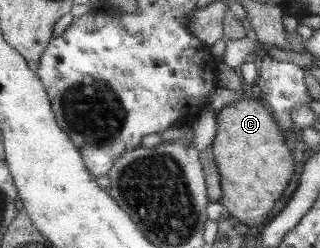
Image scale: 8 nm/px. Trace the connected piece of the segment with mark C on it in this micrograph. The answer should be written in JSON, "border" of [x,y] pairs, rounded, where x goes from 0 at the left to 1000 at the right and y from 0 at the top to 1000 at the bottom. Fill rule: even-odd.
{"border":[[[753,395],[744,407],[709,415],[678,460],[681,528],[659,589],[669,641],[694,710],[697,798],[688,806],[694,831],[744,879],[763,907],[803,911],[822,903],[834,863],[853,847],[866,806],[884,790],[891,758],[903,750],[903,726],[922,702],[922,637],[891,581],[891,540],[859,476],[847,468],[816,403],[797,395]]]}

